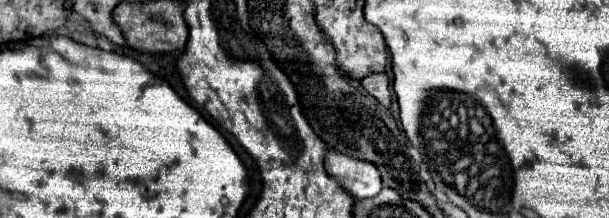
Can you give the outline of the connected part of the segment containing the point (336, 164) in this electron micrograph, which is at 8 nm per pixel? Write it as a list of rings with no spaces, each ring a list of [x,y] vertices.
[[[327,153],[325,169],[329,175],[337,177],[339,183],[357,199],[373,197],[383,189],[379,169],[363,159],[353,159],[343,153]]]

